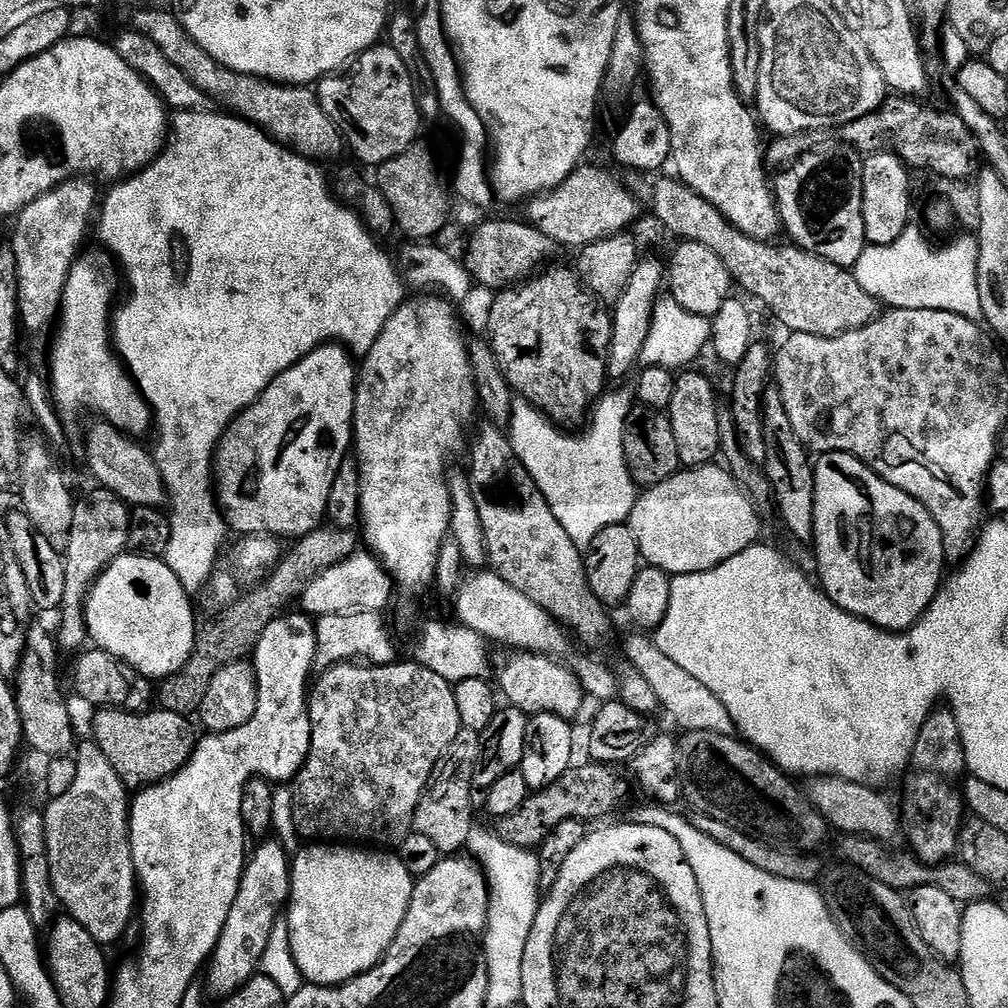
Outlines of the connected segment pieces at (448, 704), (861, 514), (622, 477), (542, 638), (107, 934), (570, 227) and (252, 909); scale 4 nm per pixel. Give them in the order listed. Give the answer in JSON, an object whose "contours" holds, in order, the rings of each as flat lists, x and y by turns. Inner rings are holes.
{"contours":[[[349,662,336,664,332,668,321,671,311,685,308,698,308,717,312,723,310,750,302,770,291,785,291,788,293,787,292,824,296,827,297,834,305,836,303,839,308,842,347,842,352,846,379,846,384,850,392,850,400,845,413,832,412,823,414,814,418,810,418,802,428,789,440,761,444,759,444,755,448,753,462,731,458,718,458,702,454,698,455,693,456,689,452,682,415,662,409,662,409,664]],[[825,452,814,464,814,534,819,587,838,607,885,632,906,632,940,592,945,579,944,539,938,522,910,494,890,486,858,458]],[[605,391,596,401,583,431,579,434,569,434,553,424,531,404,520,402,513,407,512,418,506,425,506,435,512,442,514,454,522,462,522,466,526,466,530,478,534,478,538,490,542,490,542,498,550,502,550,510,554,510,554,518,558,518,562,530,570,534,572,541,581,550,587,549,588,544,594,542,594,538,598,538,602,530,606,530,606,526,625,523,636,505,638,485,632,480,624,453,624,427,632,407,634,396,631,391]],[[478,570,465,575,454,595,454,602,457,621,484,635,491,643,498,642,512,647,512,650,538,653,564,662,579,679,585,695,591,699,593,697,596,702,608,703,619,697,620,681,617,673,604,663,575,652,573,641,560,622,538,603,527,598,526,594,519,593,514,586,499,578,496,572]],[[88,742,85,748,80,748,74,752,76,761,76,777,74,778,74,786,70,786,70,790,66,790,66,794,49,799,47,802,48,809,43,809,45,824,45,840,46,850,49,856,50,866,50,883,52,884,53,894,59,901,59,907,63,909,67,915,76,919,78,926,82,926,82,930,86,930,86,934,90,934,90,938,94,938,94,942,98,942,102,946,108,944,116,944,124,936,124,931,128,928,128,923,134,920,134,913,138,908,138,881,136,878,136,867,134,866,134,858,130,850,130,838,128,837,128,809,130,807,130,792,125,788,122,778,112,769,110,762,106,759,106,754,102,754,102,750,98,750,98,746,94,742]],[[578,167,572,171,570,178,566,178,566,182,527,201,527,223,542,230,542,234,561,249,579,250,602,238,628,232,631,224,639,218,642,204,621,181,620,184,600,168]],[[272,838,257,844,260,845,256,853,247,857,238,898,234,898,234,906,230,906,230,918,226,918,226,926,222,926,222,934,206,965,208,992,216,996,217,1001,227,1000,257,975,266,942,270,942,270,930,274,930,274,922,281,919,282,909,290,899,292,869,289,853,287,856,283,846,275,844]]]}

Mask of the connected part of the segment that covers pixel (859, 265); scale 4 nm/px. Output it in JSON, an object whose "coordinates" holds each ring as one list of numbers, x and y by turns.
{"coordinates":[[910,226,894,238,886,246,877,244,865,248,862,258,858,258,855,266,858,286,866,290,881,305,888,308,905,308,906,310,946,310,950,314,958,314,967,320,977,322,983,321,982,301,978,294,978,250,980,241,975,235,960,236,957,240,952,240,949,244,944,244,941,248,935,248,926,237]]}

